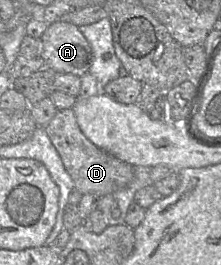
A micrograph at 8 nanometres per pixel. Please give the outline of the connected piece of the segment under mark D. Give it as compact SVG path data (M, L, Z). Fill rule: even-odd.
M72 109L58 111L44 128L72 178L74 188L80 193L102 197L126 187L132 181L134 167L94 145L80 130Z

